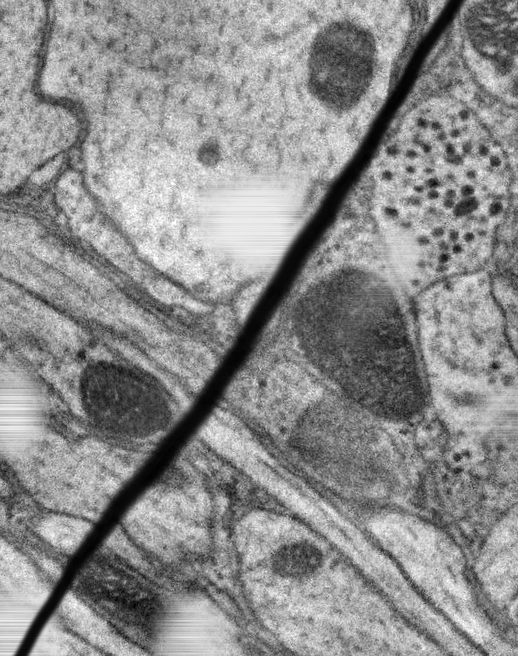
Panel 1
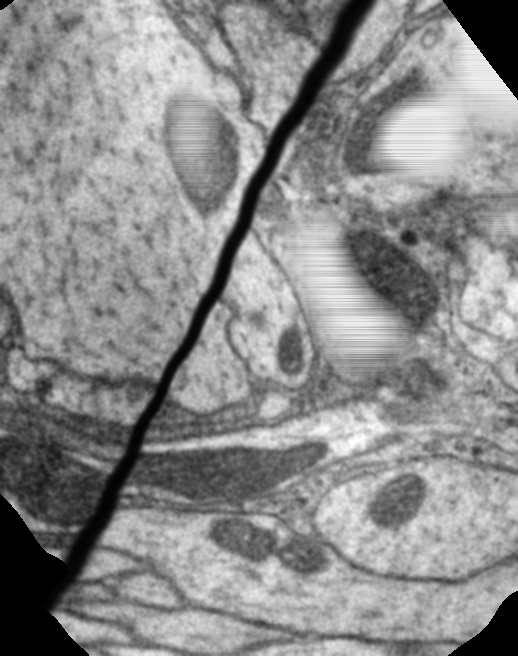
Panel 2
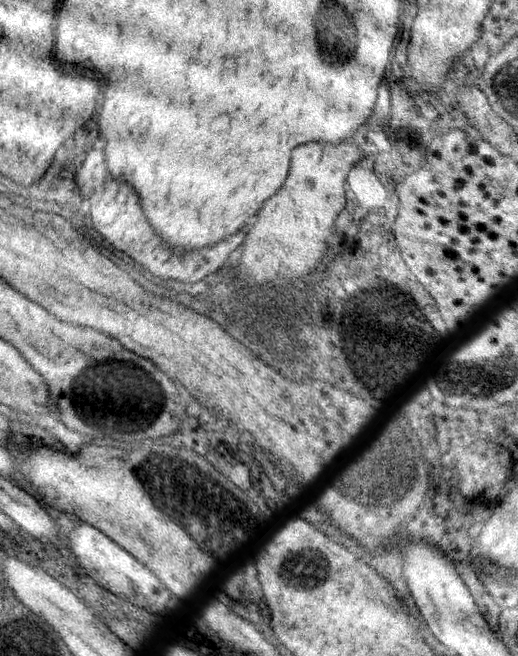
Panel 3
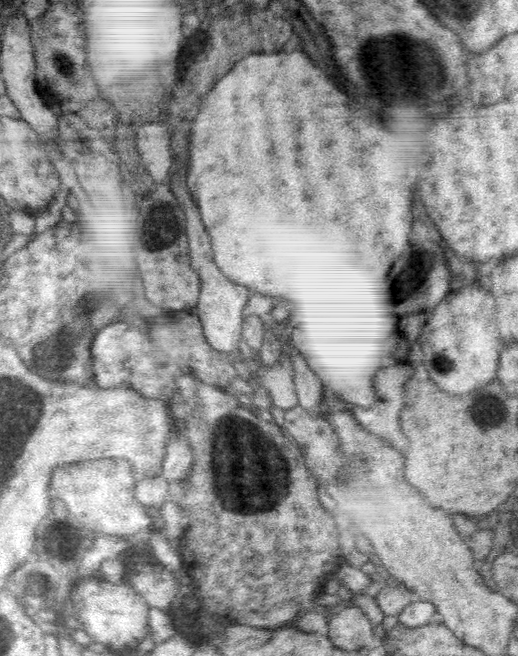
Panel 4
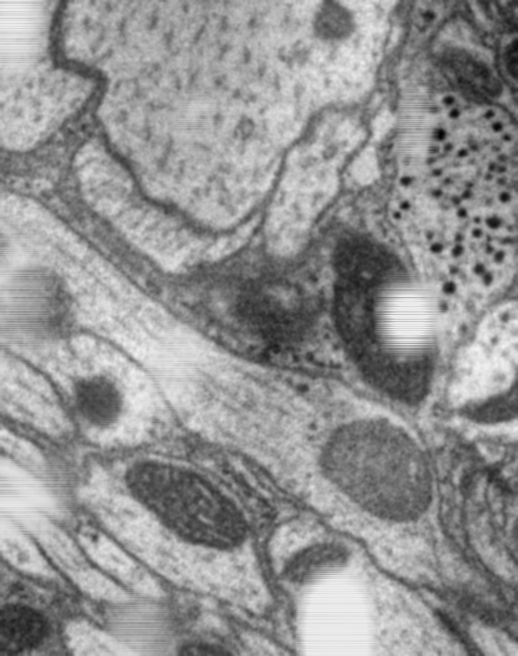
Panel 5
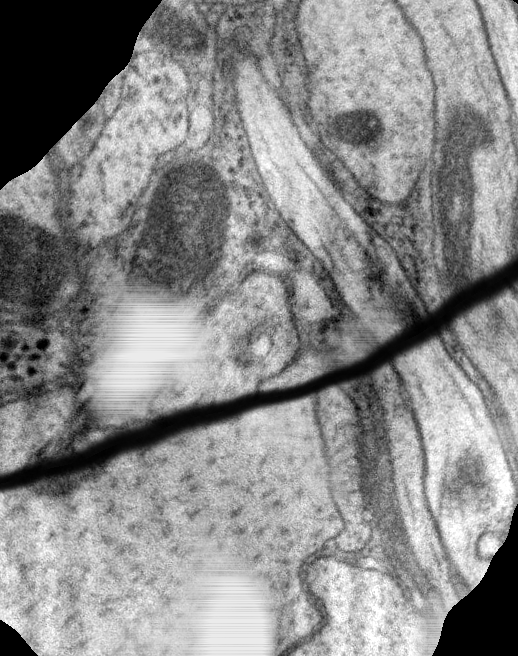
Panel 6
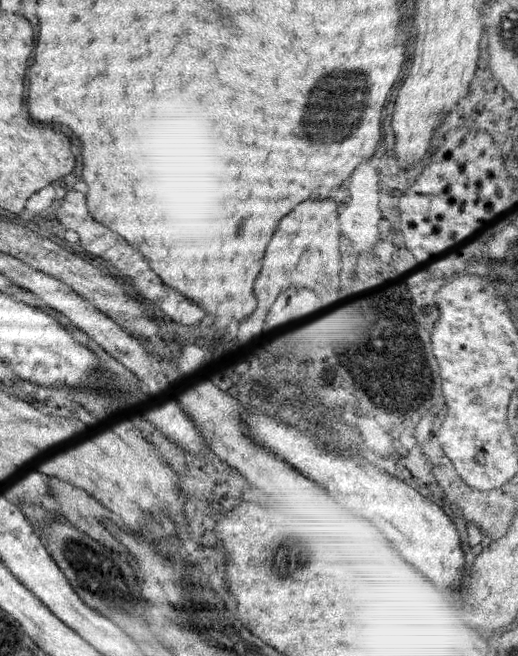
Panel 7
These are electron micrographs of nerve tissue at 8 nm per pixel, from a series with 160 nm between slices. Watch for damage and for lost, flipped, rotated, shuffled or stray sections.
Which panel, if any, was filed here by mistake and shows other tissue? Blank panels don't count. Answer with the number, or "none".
4

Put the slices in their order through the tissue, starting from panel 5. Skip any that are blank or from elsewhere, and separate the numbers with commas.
5, 3, 1, 7, 6, 2

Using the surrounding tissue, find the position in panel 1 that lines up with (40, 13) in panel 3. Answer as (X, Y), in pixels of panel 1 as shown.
(32, 30)

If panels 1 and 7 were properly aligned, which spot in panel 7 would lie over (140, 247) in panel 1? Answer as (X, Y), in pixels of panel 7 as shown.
(162, 255)

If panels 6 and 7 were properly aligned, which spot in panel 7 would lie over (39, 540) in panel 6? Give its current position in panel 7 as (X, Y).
(312, 55)

